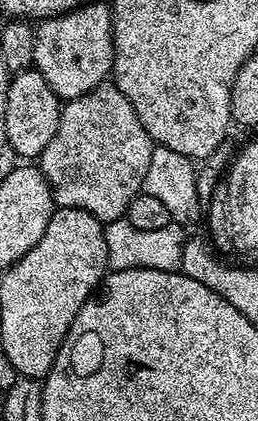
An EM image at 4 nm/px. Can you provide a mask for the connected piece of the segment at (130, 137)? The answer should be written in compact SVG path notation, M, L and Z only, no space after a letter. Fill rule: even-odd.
M104 84L85 96L70 99L60 109L57 132L39 155L37 165L51 186L56 207L81 208L106 224L115 218L124 217L130 202L141 193L152 149L151 138L145 132L141 120L137 120L133 104L125 100L123 93L114 84Z

